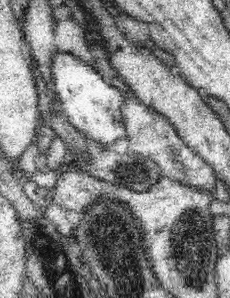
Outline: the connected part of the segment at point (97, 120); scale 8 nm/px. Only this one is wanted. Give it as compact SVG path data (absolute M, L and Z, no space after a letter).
M57 48L52 50L48 65L51 68L53 90L59 97L63 114L76 130L82 132L85 138L94 138L96 142L104 143L106 150L112 150L112 144L127 138L125 126L119 114L125 94L118 91L114 85L107 84L94 67L83 64L82 60L71 52Z

